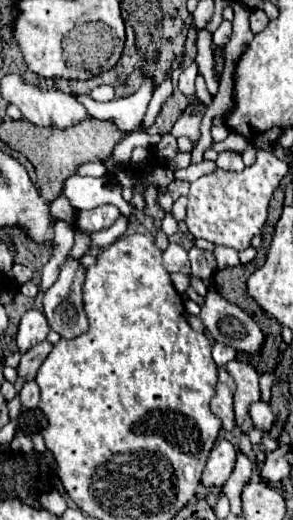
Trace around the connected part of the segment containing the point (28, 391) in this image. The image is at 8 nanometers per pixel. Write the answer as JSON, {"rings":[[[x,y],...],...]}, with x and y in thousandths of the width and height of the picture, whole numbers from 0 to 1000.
{"rings":[[[92,733],[92,737],[85,737],[85,744],[78,744],[72,756],[65,756],[65,767],[72,767],[78,787],[99,787],[99,783],[85,783],[85,779],[119,779],[126,760],[133,760],[126,752],[133,752],[133,744],[119,740],[119,733]]]}

